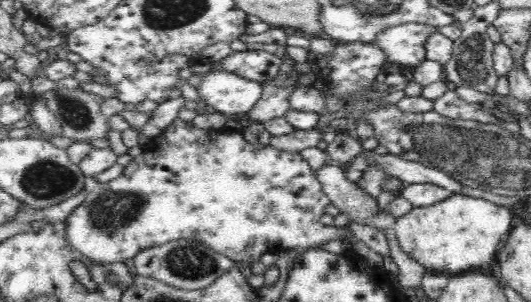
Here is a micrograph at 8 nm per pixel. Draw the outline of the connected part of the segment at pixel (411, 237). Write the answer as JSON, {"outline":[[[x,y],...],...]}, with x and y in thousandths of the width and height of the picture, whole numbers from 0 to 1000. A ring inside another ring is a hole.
{"outline":[[[861,642],[804,685],[780,685],[746,728],[744,781],[755,828],[815,901],[868,901],[932,874],[936,815],[970,748],[964,695],[910,656]]]}

